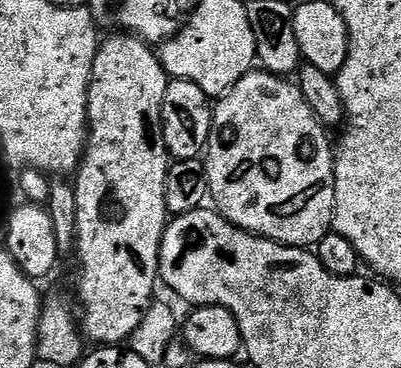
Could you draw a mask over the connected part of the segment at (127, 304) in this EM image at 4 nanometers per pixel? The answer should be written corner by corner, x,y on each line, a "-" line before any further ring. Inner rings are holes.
113,34
110,40
100,41
95,62
93,63
93,79
89,81
89,127
85,142
85,154
81,158
80,165
75,173
75,187
77,189
77,242
75,245
75,257
77,256
77,296
81,299
82,308
79,308
79,324
84,335
97,346
121,346
135,334
139,324
143,322
144,314
149,305
155,300
153,291
159,288
161,275
161,243
165,226
171,217
165,201
165,187
167,186
167,174
171,157
165,148
165,139
161,129
161,107
163,106
163,94
167,90
170,77
165,75
165,67
161,64
160,55
145,41
132,34

